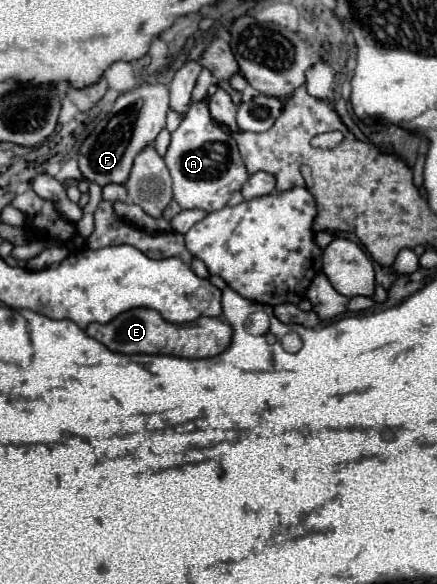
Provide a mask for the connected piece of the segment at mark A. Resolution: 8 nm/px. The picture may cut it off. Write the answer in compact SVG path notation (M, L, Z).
M205 99L193 103L177 131L171 133L171 145L165 159L173 179L173 199L183 209L203 209L205 213L219 211L249 177L235 139L213 121Z

